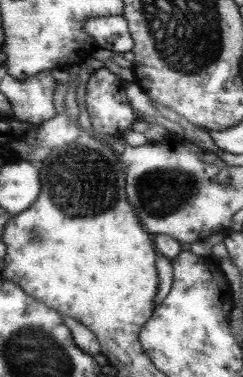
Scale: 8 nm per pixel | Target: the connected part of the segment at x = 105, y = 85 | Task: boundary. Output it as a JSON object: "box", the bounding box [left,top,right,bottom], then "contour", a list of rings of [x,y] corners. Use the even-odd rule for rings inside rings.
{"box":[84,67,139,136],"contour":[[[105,67],[89,75],[84,104],[90,124],[98,134],[120,136],[139,118],[127,103],[121,80]]]}

